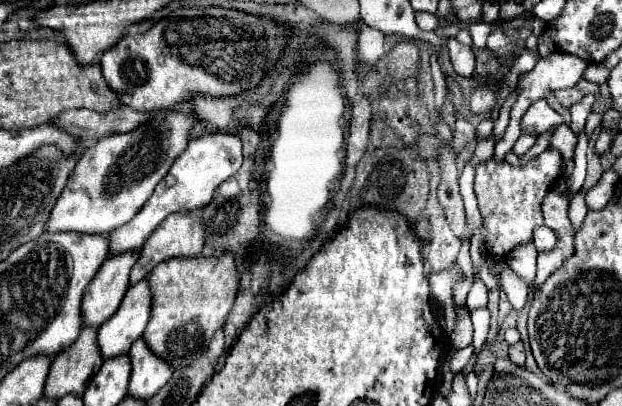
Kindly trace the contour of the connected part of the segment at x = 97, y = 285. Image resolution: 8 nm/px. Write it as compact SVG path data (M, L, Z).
M136 252L108 258L88 284L80 308L84 328L100 328L116 310L128 290L128 274L136 262Z

